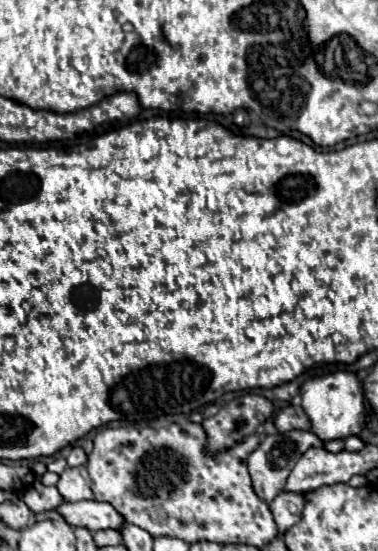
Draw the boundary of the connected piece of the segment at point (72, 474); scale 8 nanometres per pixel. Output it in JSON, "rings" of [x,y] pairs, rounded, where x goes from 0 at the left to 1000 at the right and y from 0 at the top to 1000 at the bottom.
{"rings":[[[180,848],[153,873],[153,891],[175,909],[217,909],[217,906],[249,906],[243,898],[243,877],[233,866],[228,848]]]}

